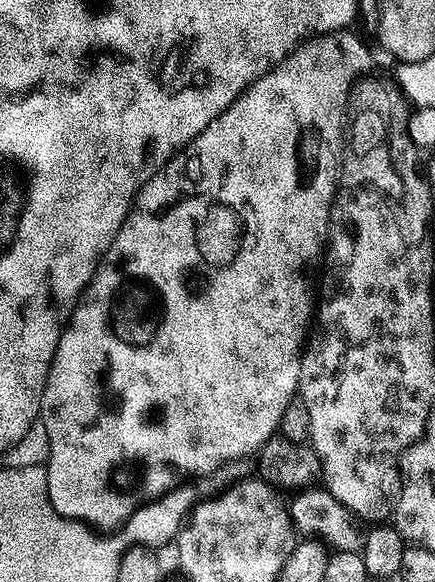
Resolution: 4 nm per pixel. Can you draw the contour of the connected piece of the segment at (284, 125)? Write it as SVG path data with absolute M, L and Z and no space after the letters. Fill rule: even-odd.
M350 28L332 29L329 33L312 35L296 45L295 50L281 64L271 66L271 70L268 73L261 75L253 84L248 85L246 91L241 96L233 99L233 103L229 103L229 107L225 107L225 111L221 111L221 115L217 115L217 119L213 119L213 123L209 123L209 127L205 127L205 131L201 131L201 135L197 135L184 149L180 149L170 161L166 161L139 189L138 195L135 196L135 204L127 212L125 223L121 223L117 235L113 238L111 246L107 249L107 254L99 262L99 266L95 269L95 274L91 276L91 282L84 289L83 296L78 304L76 304L75 310L71 312L71 317L67 320L67 326L63 328L63 334L57 343L57 351L51 361L51 370L41 395L38 420L43 422L46 434L49 435L49 455L45 464L47 490L49 491L49 499L53 503L53 507L62 517L81 521L96 531L114 531L119 526L124 525L127 522L127 518L131 516L131 512L137 508L137 501L134 501L129 494L122 493L111 482L118 469L131 469L136 465L139 468L140 491L144 493L144 498L154 499L161 496L162 493L169 492L175 486L184 484L188 479L208 476L213 471L217 471L217 467L221 467L233 459L241 459L242 457L258 454L260 447L268 439L279 433L281 415L285 415L285 407L289 407L289 403L299 392L299 372L301 371L299 358L303 355L305 342L309 337L309 326L313 321L313 310L317 305L317 293L313 285L311 289L311 272L314 271L315 264L318 261L320 264L321 258L325 253L325 246L329 241L331 204L334 201L335 188L339 182L339 174L341 172L341 146L345 141L345 118L349 113L351 90L354 89L356 81L360 80L370 70L367 68L371 65L370 51L363 46L362 39L357 34L351 32Z

